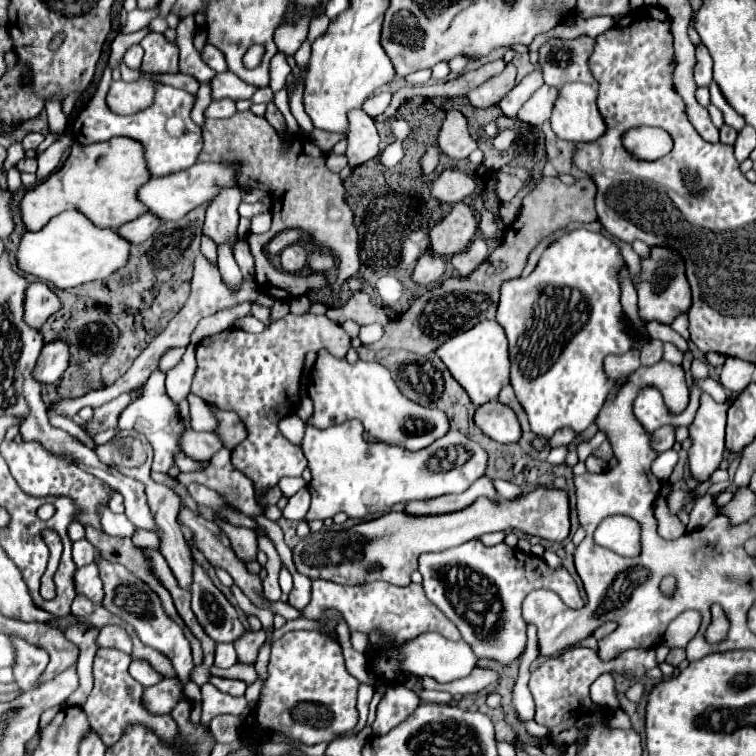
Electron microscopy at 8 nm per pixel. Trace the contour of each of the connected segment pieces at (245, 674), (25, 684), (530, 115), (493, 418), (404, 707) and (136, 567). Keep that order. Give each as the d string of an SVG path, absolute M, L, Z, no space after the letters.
M234 664L232 668L220 669L214 665L210 667L210 673L212 676L226 676L226 678L232 678L232 680L242 680L246 682L248 686L256 682L256 672L254 672L254 666L248 666L248 664Z
M10 638L14 648L16 648L16 662L18 662L18 672L16 672L16 664L14 664L14 676L20 688L38 688L38 678L44 672L46 664L48 664L48 656L42 648L36 648L32 644L26 642L18 642L16 638Z
M540 86L530 98L528 102L520 108L518 112L518 120L524 122L524 124L530 124L534 128L540 128L552 114L552 108L554 108L554 102L556 102L556 88L552 86Z
M498 400L482 404L474 412L474 424L492 440L500 444L514 444L520 440L522 430L516 414Z
M390 686L386 690L386 698L378 704L376 720L372 724L374 736L384 736L392 728L396 728L418 706L420 706L420 698L412 690L408 690L406 686Z
M96 532L90 538L94 540L94 546L98 546L96 552L98 552L100 558L130 568L130 572L134 572L134 576L144 580L158 594L158 598L162 600L164 612L183 629L184 635L189 640L194 665L202 664L203 654L201 652L196 653L196 650L202 650L200 641L192 634L186 624L182 622L182 618L178 616L178 612L176 612L176 608L172 604L170 592L152 574L152 568L148 568L148 558L144 556L142 548L134 546L130 538L114 538L114 536L108 536L108 534L98 534L96 536Z

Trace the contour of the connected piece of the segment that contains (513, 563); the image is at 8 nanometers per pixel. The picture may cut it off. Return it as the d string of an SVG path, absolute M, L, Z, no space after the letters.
M470 540L456 548L422 554L418 570L424 578L428 600L458 626L464 642L474 648L474 654L478 658L492 658L502 666L514 662L526 646L522 602L532 590L552 590L568 608L584 606L578 586L566 568L550 568L542 558L510 548L504 542L488 548L480 540Z

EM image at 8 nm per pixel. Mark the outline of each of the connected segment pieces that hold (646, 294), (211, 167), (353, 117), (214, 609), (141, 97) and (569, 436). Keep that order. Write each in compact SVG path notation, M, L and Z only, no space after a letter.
M652 246L650 254L642 258L640 262L642 270L638 274L636 292L638 292L638 314L644 324L652 320L660 324L672 324L674 316L688 312L688 308L692 306L690 284L686 280L686 266L680 258L682 256L678 252L666 246Z
M198 162L182 172L174 172L170 176L162 176L162 178L150 178L150 182L142 184L142 188L138 188L138 200L142 204L146 204L148 212L158 216L162 222L166 220L180 220L182 216L186 216L186 212L194 210L196 206L210 202L212 196L218 194L218 190L222 186L238 186L236 182L236 168L234 164L214 164L214 162Z
M350 110L348 124L350 124L350 134L348 134L346 156L350 160L348 166L356 168L378 156L380 138L372 118L362 110Z
M194 560L192 568L192 612L196 614L200 626L214 642L234 642L242 632L244 624L238 618L236 608L226 600L226 596L212 584L204 568Z
M142 72L142 76L134 82L112 82L108 92L108 106L116 114L134 114L148 108L154 102L154 74Z
M562 428L558 432L554 432L552 440L550 440L550 446L564 446L564 444L572 444L574 440L578 438L578 434L570 428Z

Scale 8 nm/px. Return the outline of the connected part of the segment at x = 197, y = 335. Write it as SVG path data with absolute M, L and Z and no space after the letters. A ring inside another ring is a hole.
M244 302L240 306L234 306L234 308L228 308L228 310L222 310L222 312L216 312L214 316L208 316L208 318L202 318L196 326L196 330L192 332L190 336L190 344L198 344L202 338L208 338L212 334L218 334L226 328L232 328L234 320L236 318L242 318L250 314L250 302Z

